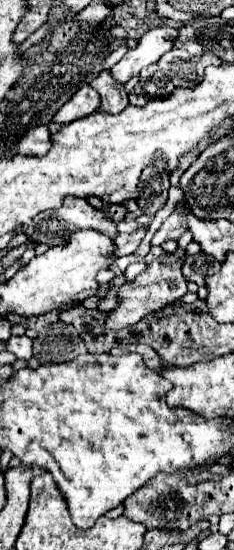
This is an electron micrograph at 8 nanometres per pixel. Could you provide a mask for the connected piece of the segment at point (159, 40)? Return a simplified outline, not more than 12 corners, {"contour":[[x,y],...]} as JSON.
{"contour":[[154,27],[110,73],[126,83],[172,49],[180,31]]}

